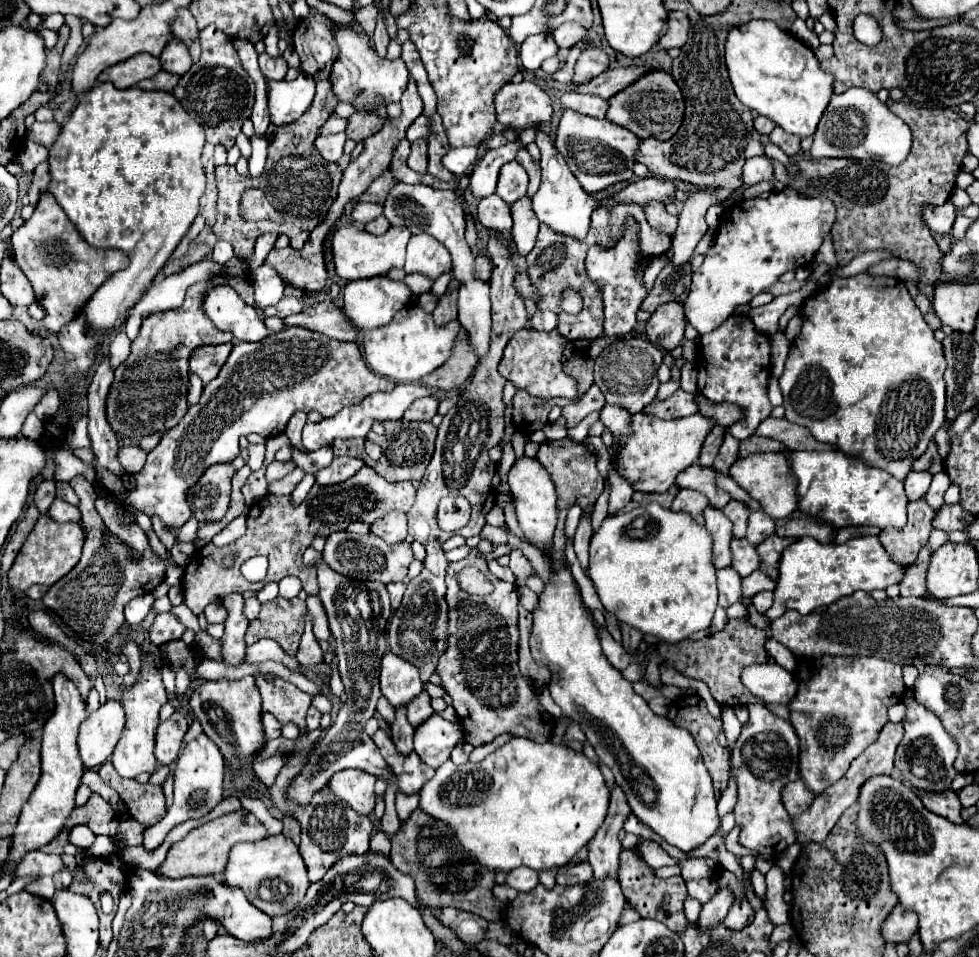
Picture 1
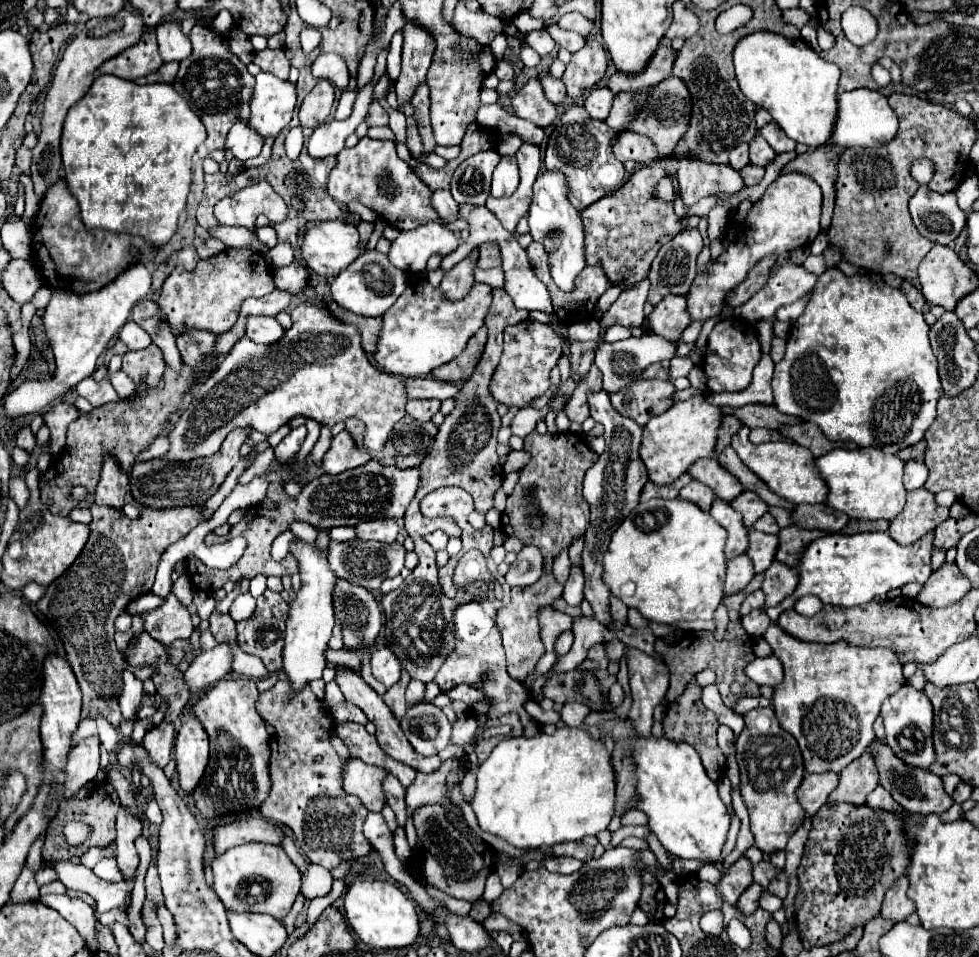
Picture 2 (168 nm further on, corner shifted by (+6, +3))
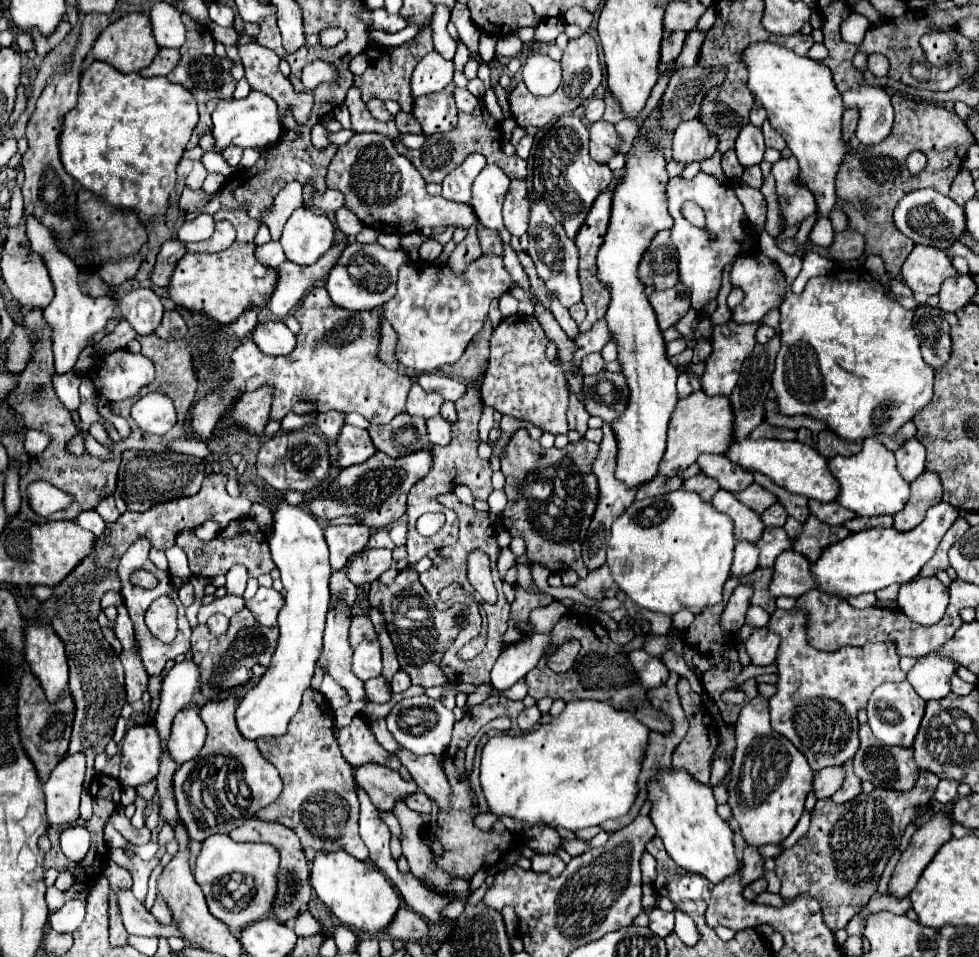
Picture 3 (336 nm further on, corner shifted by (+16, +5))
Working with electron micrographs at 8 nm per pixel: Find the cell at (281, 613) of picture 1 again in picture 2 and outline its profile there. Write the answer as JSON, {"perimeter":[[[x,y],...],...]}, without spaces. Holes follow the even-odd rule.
{"perimeter":[[[264,591],[256,599],[256,611],[250,619],[238,623],[238,645],[242,651],[260,655],[270,673],[278,673],[282,667],[282,631],[288,615],[288,605],[280,593]]]}

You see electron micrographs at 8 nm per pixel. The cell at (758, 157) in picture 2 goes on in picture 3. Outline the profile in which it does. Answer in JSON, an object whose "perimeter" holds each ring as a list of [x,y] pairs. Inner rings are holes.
{"perimeter":[[[746,125],[738,139],[736,139],[736,155],[740,159],[740,163],[744,167],[750,167],[750,165],[756,165],[764,159],[764,137],[762,137],[762,131],[754,125]]]}

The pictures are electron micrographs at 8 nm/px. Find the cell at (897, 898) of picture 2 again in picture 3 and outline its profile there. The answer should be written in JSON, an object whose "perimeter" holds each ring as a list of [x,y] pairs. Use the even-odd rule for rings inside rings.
{"perimeter":[[[936,813],[930,821],[926,821],[914,833],[908,849],[900,855],[896,869],[888,881],[888,895],[908,895],[914,889],[924,867],[932,861],[940,845],[950,839],[950,835],[950,819],[946,813]]]}

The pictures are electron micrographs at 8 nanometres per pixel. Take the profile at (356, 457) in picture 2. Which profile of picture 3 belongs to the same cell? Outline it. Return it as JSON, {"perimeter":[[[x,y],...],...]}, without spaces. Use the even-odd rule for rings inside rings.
{"perimeter":[[[352,425],[342,427],[336,439],[336,449],[338,449],[338,467],[350,467],[362,463],[364,459],[370,459],[376,453],[370,435],[364,429]]]}

